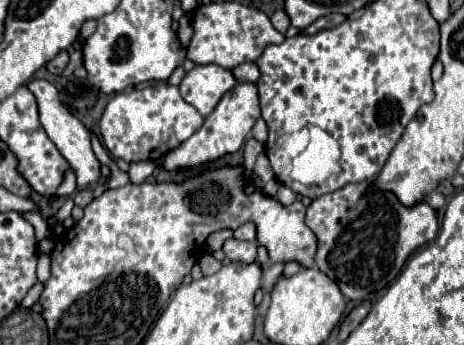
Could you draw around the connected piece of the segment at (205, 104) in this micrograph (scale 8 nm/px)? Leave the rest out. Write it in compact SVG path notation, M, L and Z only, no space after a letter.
M217 64L195 66L191 72L185 74L179 90L185 102L193 104L201 116L213 112L221 96L233 90L237 84L231 70L221 68Z

